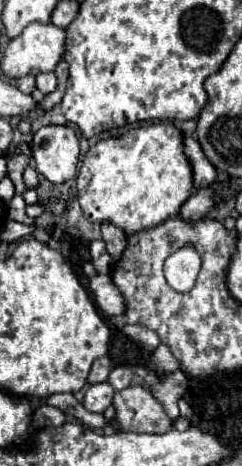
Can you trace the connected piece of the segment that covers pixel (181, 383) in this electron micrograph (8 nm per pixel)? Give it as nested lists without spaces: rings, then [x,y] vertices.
[[[182,372],[164,376],[162,382],[152,388],[152,394],[156,394],[156,398],[160,398],[160,402],[164,404],[164,410],[172,422],[180,416],[176,402],[184,394],[184,390],[186,390],[186,376]]]

